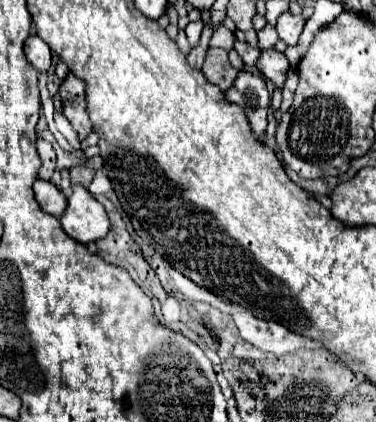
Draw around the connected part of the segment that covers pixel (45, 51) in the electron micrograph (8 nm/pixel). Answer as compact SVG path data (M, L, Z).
M31 35L25 41L25 55L37 71L47 71L51 65L51 49L39 35Z

